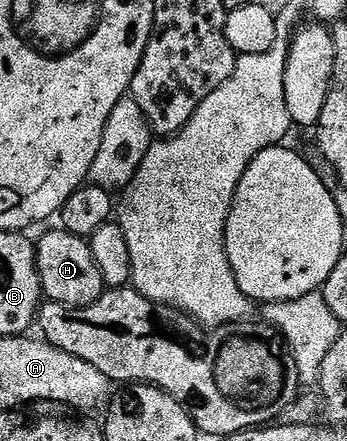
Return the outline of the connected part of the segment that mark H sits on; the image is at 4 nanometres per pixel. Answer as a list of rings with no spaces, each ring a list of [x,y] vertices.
[[[62,228],[51,230],[43,239],[38,239],[35,259],[39,269],[39,283],[46,301],[66,306],[88,306],[105,292],[101,268],[97,268],[97,260],[93,260],[91,244],[86,238],[70,234]]]

